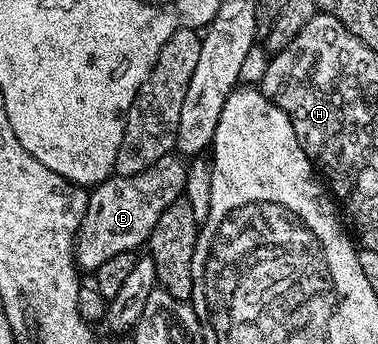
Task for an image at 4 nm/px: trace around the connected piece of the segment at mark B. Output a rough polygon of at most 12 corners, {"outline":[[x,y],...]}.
{"outline":[[166,155],[146,173],[89,193],[75,261],[139,250],[185,192],[187,165]]}

